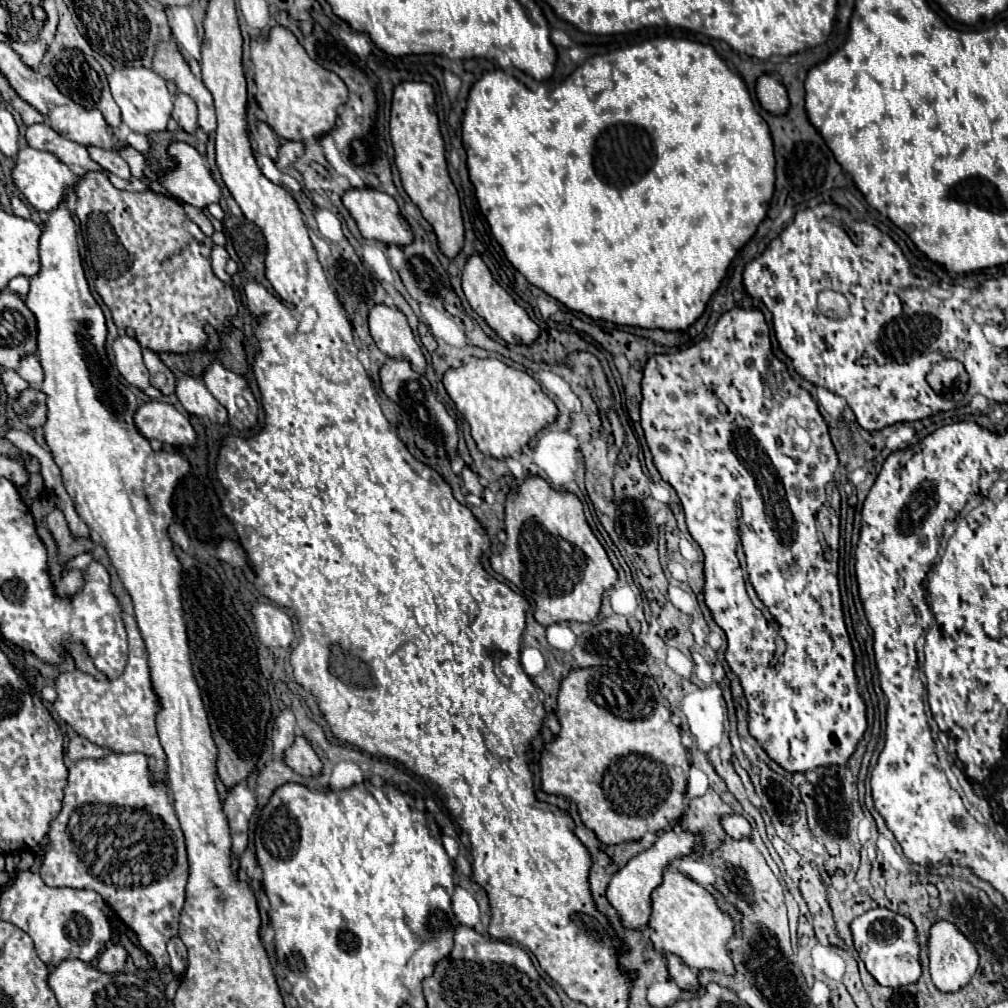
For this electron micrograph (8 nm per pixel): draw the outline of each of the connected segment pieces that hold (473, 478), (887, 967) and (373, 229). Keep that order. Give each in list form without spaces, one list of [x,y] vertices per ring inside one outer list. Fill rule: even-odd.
[[[463,468],[463,472],[461,472],[461,478],[463,478],[463,486],[471,492],[471,494],[475,494],[475,496],[481,496],[483,494],[483,486],[481,486],[481,482],[479,482],[479,476],[471,470],[471,468]]]
[[[875,908],[857,916],[851,922],[851,934],[853,934],[855,950],[859,952],[859,958],[865,962],[869,974],[881,986],[897,988],[897,986],[917,982],[917,978],[921,976],[919,946],[915,942],[915,926],[913,922],[909,922],[909,918],[895,914],[887,908]]]
[[[351,188],[341,196],[341,200],[343,200],[343,206],[349,210],[351,218],[357,222],[357,228],[363,238],[379,240],[385,244],[397,244],[397,246],[405,246],[413,240],[413,234],[407,222],[401,218],[399,206],[393,200],[393,196],[373,190],[373,188]]]

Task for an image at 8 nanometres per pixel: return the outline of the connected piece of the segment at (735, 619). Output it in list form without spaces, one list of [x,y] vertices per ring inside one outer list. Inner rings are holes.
[[[735,306],[733,310],[725,312],[719,318],[713,332],[709,336],[705,336],[701,342],[697,342],[697,344],[693,344],[693,346],[689,346],[681,352],[675,352],[675,354],[657,354],[657,356],[649,358],[649,362],[645,364],[645,370],[643,370],[641,426],[643,426],[645,438],[647,438],[649,450],[653,454],[655,468],[659,470],[661,478],[675,488],[675,492],[681,500],[681,506],[685,510],[685,520],[687,520],[689,534],[693,536],[693,540],[703,550],[703,556],[705,556],[705,562],[703,562],[705,604],[711,610],[711,616],[717,622],[717,626],[721,626],[723,632],[727,634],[727,644],[729,646],[727,646],[727,652],[725,652],[725,660],[727,660],[729,668],[733,670],[733,674],[737,674],[737,678],[743,686],[743,694],[745,694],[745,700],[747,700],[747,714],[749,714],[749,734],[757,742],[761,742],[761,748],[769,754],[769,758],[775,760],[787,772],[809,772],[809,770],[815,770],[817,766],[845,766],[849,762],[851,754],[855,752],[859,740],[863,738],[865,730],[867,730],[867,718],[865,718],[865,702],[863,702],[863,698],[859,696],[859,690],[857,690],[855,654],[853,654],[849,634],[847,634],[847,628],[845,628],[845,620],[843,620],[841,592],[839,592],[839,580],[837,580],[837,553],[840,539],[839,508],[841,508],[841,504],[839,504],[839,492],[837,492],[837,486],[835,486],[833,480],[835,480],[835,470],[839,466],[839,460],[837,460],[835,446],[829,438],[827,424],[825,424],[823,416],[819,414],[817,402],[813,400],[813,396],[807,390],[797,386],[797,382],[789,376],[787,366],[775,358],[775,354],[771,350],[769,326],[767,326],[761,310],[757,310],[757,308],[745,310],[741,306]],[[779,376],[783,378],[783,382],[777,380]],[[761,378],[767,380],[767,388],[769,388],[767,392],[765,392],[765,386],[763,386]],[[785,418],[791,418],[791,422],[795,422],[797,426],[801,426],[809,434],[807,450],[803,450],[795,442],[785,444],[785,422],[787,422]],[[739,536],[741,536],[745,560],[747,560],[749,582],[757,590],[759,600],[775,616],[775,622],[779,626],[769,624],[767,618],[761,614],[761,610],[757,610],[753,606],[753,602],[747,594],[745,578],[743,578],[739,560],[735,556]]]

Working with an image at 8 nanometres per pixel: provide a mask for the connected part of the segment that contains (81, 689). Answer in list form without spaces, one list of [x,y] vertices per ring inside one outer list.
[[[123,604],[123,624],[127,630],[129,640],[129,660],[123,674],[117,680],[97,680],[81,670],[61,672],[55,678],[55,692],[57,700],[53,702],[61,720],[65,720],[79,736],[87,738],[89,742],[107,748],[111,752],[141,752],[147,758],[153,758],[153,782],[165,784],[167,782],[167,758],[159,744],[155,716],[159,714],[159,696],[153,690],[149,664],[147,664],[147,648],[137,628],[135,616],[131,608]]]

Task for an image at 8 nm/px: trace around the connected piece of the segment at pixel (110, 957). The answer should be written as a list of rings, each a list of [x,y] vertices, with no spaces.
[[[109,944],[107,950],[97,960],[97,970],[107,972],[107,974],[117,974],[123,970],[125,960],[127,960],[125,948],[119,944]]]

